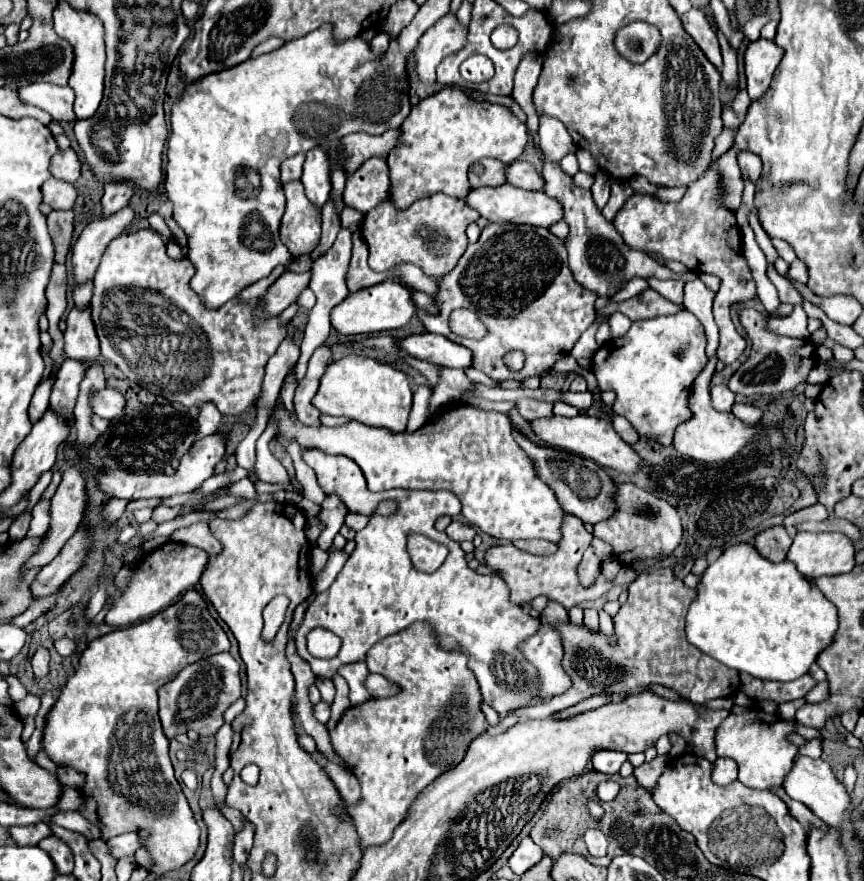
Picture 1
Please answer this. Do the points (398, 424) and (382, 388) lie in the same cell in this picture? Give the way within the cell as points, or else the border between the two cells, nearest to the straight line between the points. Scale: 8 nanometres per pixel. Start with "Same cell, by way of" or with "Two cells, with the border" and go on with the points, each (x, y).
Same cell, by way of (386, 407)

